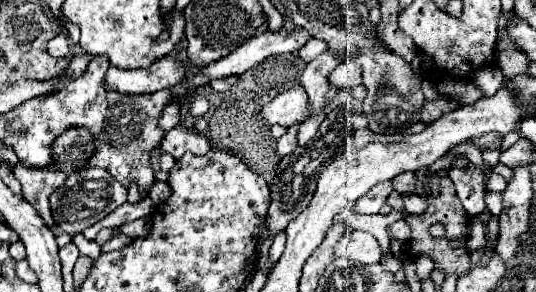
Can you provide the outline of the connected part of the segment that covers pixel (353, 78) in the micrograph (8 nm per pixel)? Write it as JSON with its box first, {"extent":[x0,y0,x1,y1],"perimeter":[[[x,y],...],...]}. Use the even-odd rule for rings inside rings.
{"extent":[328,62,362,90],"perimeter":[[[342,62],[342,64],[338,64],[338,68],[334,68],[330,72],[328,82],[338,90],[358,86],[358,84],[362,84],[362,68],[352,62]]]}

